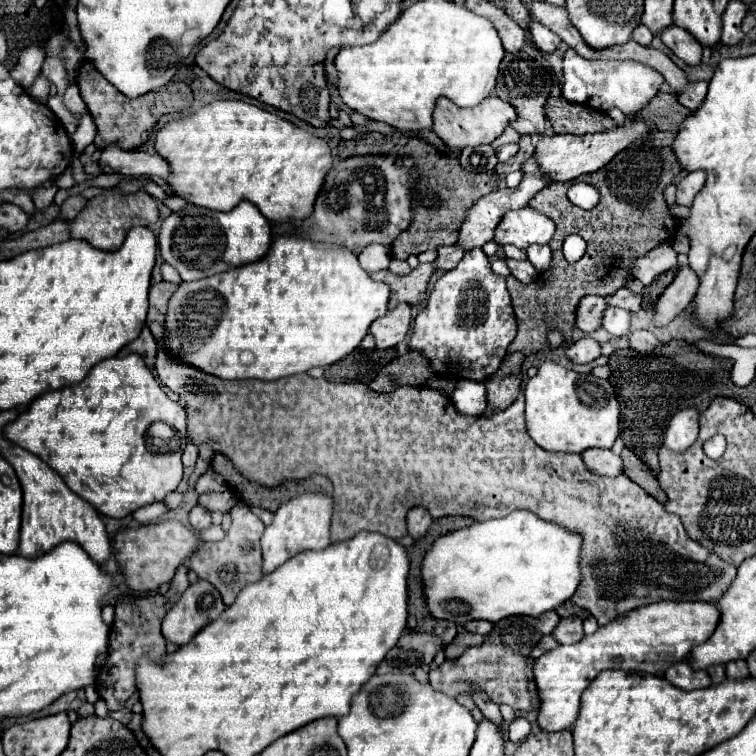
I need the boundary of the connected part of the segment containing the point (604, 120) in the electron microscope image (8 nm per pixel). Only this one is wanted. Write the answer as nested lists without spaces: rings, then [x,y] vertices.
[[[556,82],[552,88],[552,96],[546,102],[546,116],[556,134],[586,134],[588,130],[602,130],[602,126],[616,128],[614,120],[610,120],[608,114],[596,112],[588,106],[566,102]]]

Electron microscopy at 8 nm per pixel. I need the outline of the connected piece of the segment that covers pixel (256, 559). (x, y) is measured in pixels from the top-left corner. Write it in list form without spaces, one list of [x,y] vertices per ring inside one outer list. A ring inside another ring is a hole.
[[[236,504],[230,510],[230,516],[232,516],[232,526],[226,538],[220,542],[204,542],[202,548],[190,558],[190,570],[194,570],[198,578],[208,580],[220,592],[226,606],[230,606],[236,600],[236,594],[246,584],[252,584],[264,578],[262,552],[260,552],[260,536],[264,532],[262,520],[254,516],[248,506],[240,506],[240,504]]]

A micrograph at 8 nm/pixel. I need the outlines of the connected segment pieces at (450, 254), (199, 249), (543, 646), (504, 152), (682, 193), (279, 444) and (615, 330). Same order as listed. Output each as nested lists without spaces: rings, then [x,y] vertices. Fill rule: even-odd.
[[[454,244],[454,246],[442,246],[438,250],[438,258],[436,258],[436,264],[438,264],[438,270],[450,270],[454,268],[462,256],[466,254],[466,248]]]
[[[240,202],[230,212],[216,212],[188,204],[184,210],[172,212],[160,228],[160,254],[186,282],[260,260],[268,252],[270,242],[270,222],[250,202]]]
[[[544,636],[544,638],[538,642],[538,646],[533,648],[530,657],[536,660],[542,656],[544,652],[550,652],[550,650],[554,650],[554,648],[558,648],[558,646],[560,646],[560,644],[558,644],[556,638],[552,638],[552,636]]]
[[[506,144],[506,146],[496,148],[498,162],[508,162],[508,160],[512,160],[516,154],[518,154],[518,144]]]
[[[702,170],[690,172],[684,180],[678,182],[676,202],[682,204],[682,206],[690,206],[694,202],[696,194],[704,188],[704,184],[706,184],[706,172],[702,172]]]
[[[160,282],[150,288],[146,324],[158,342],[156,370],[162,384],[186,400],[190,440],[194,444],[208,444],[214,452],[224,456],[230,452],[234,468],[260,486],[274,488],[310,474],[328,476],[338,496],[338,508],[334,508],[330,528],[332,542],[352,538],[360,530],[380,532],[394,540],[404,538],[408,534],[406,514],[414,506],[426,508],[434,518],[470,516],[478,522],[502,518],[516,508],[526,508],[542,520],[562,524],[582,534],[582,584],[572,596],[572,602],[590,610],[600,626],[658,600],[718,600],[734,582],[736,568],[690,540],[680,518],[666,512],[664,506],[634,480],[628,476],[600,478],[586,468],[580,454],[560,454],[540,448],[526,430],[522,392],[510,408],[486,418],[458,414],[452,400],[434,388],[398,386],[394,392],[380,394],[360,382],[336,384],[308,374],[296,374],[276,382],[222,380],[200,372],[200,368],[192,368],[192,364],[184,364],[164,346],[168,300],[178,286],[180,284],[174,282]],[[304,412],[306,428],[302,428]],[[628,540],[634,540],[634,546],[624,546]]]
[[[610,306],[604,312],[604,322],[602,326],[614,334],[614,336],[626,336],[630,332],[630,322],[632,322],[632,312],[624,310],[624,308],[616,308]]]

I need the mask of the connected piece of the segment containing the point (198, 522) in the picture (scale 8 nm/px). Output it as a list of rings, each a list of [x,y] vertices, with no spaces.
[[[194,506],[192,510],[190,510],[190,524],[192,524],[192,528],[194,530],[206,530],[206,528],[210,528],[212,526],[212,514],[210,514],[210,510],[206,510],[206,508],[202,508],[202,506]]]

